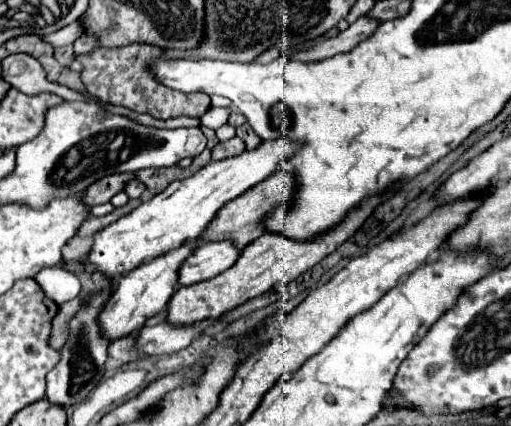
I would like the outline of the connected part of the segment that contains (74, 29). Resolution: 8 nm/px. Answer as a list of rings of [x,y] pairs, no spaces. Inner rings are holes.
[[[82,19],[66,25],[60,31],[54,31],[50,35],[44,35],[44,39],[52,45],[52,47],[60,47],[60,45],[72,45],[78,37],[82,35]]]

